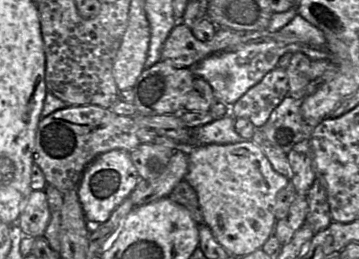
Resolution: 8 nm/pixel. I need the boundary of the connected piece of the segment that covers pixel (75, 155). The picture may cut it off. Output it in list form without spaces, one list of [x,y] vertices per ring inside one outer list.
[[[97,105],[67,106],[39,120],[35,133],[34,164],[42,170],[47,183],[59,191],[77,190],[85,169],[99,155],[117,149],[131,152],[141,144],[137,136],[139,129],[133,116],[118,116],[111,109]]]

